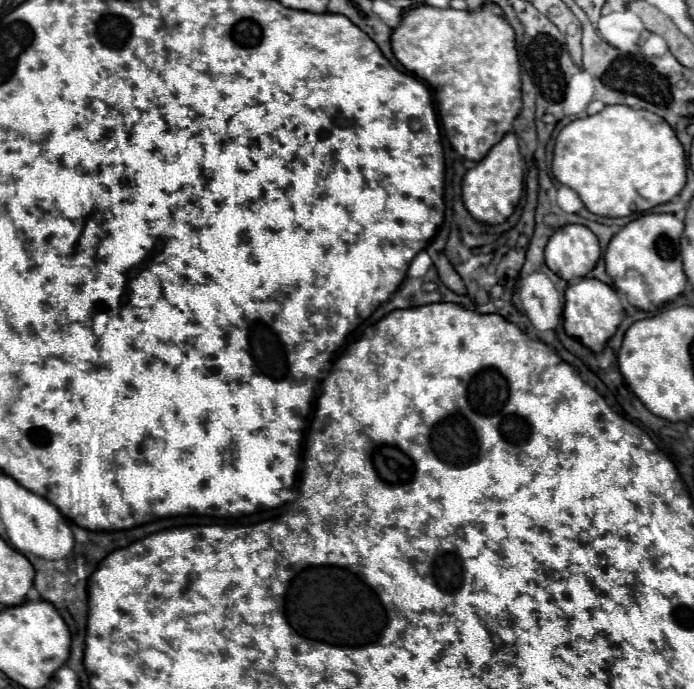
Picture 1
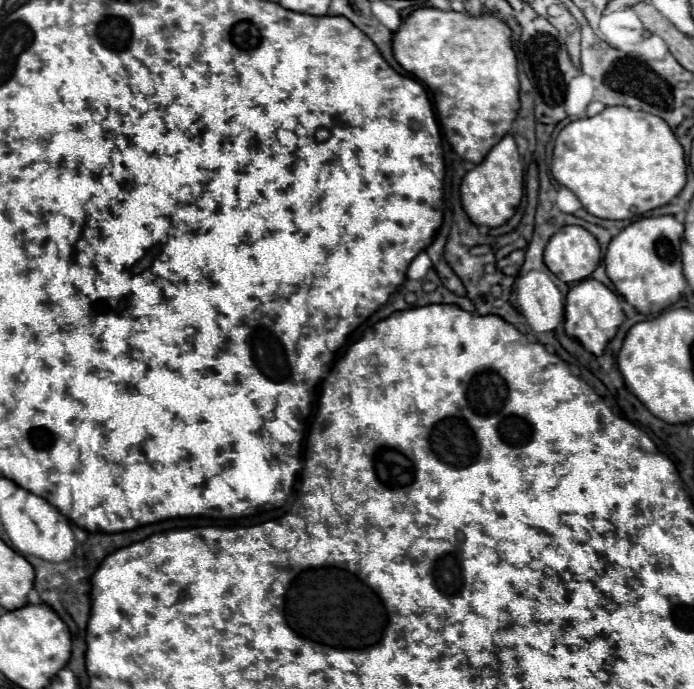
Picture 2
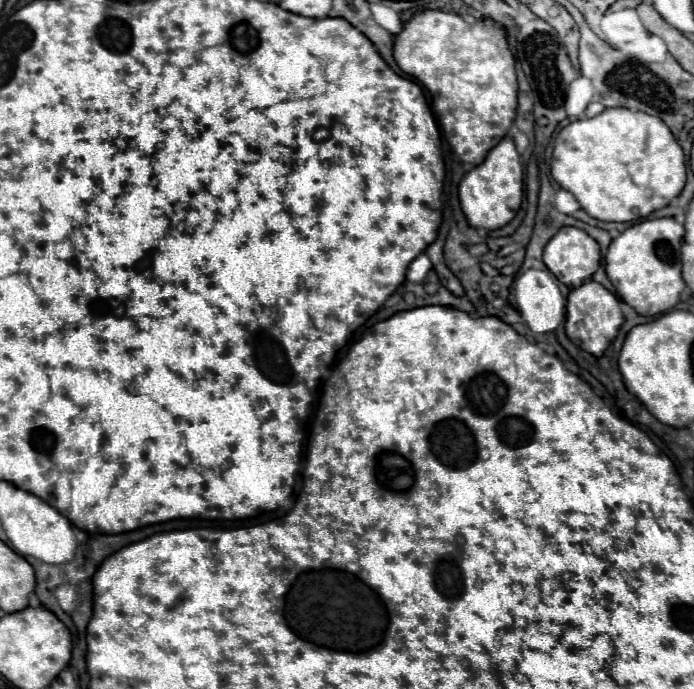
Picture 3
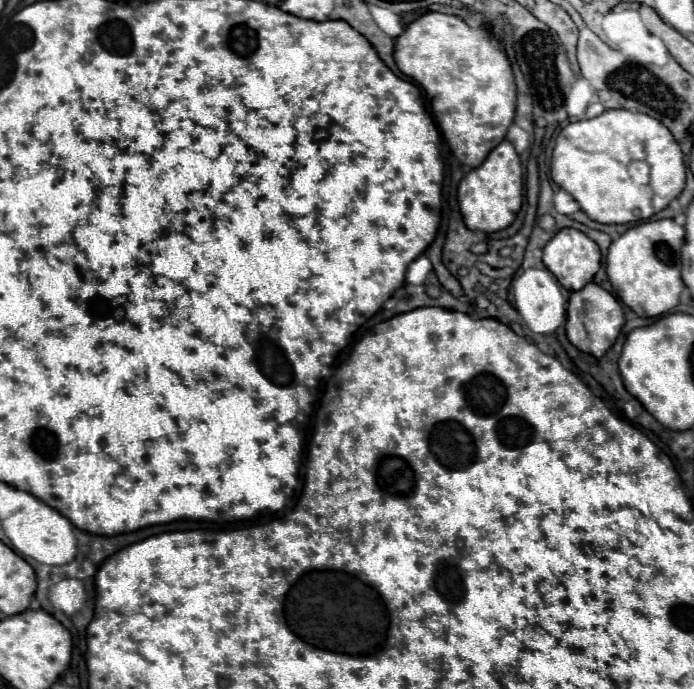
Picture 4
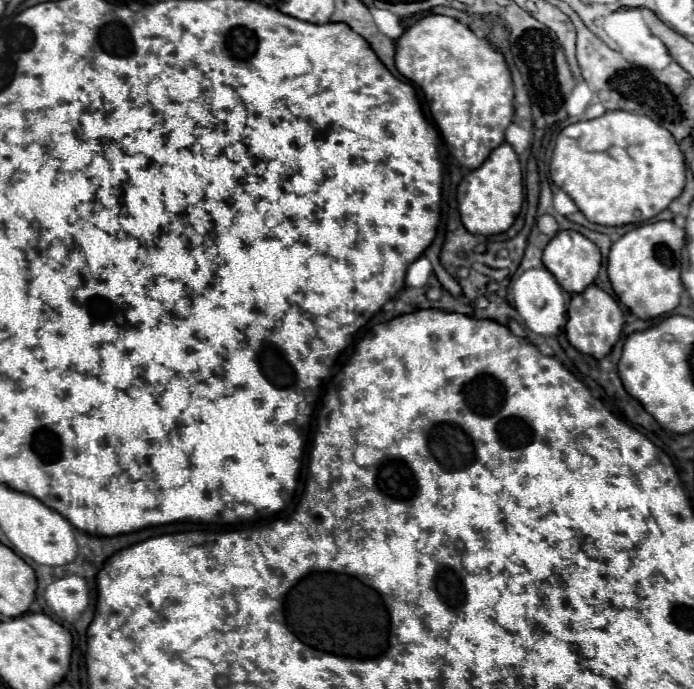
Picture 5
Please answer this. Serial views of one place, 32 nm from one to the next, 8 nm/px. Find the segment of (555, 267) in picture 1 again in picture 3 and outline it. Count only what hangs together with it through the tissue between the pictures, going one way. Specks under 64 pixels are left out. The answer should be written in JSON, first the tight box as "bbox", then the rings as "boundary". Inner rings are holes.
{"bbox":[544,226,600,286],"boundary":[[[564,226],[544,248],[546,268],[566,286],[580,286],[600,266],[600,246],[584,230]]]}

